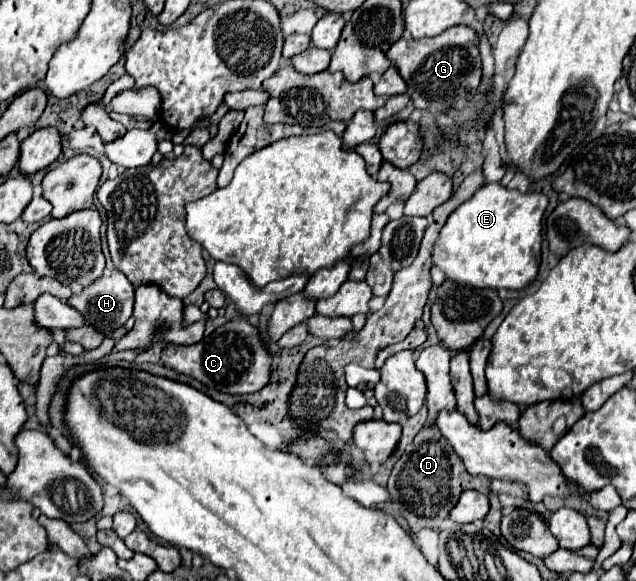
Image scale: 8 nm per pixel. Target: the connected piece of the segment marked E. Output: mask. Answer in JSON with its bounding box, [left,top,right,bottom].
[433,183,549,289]

